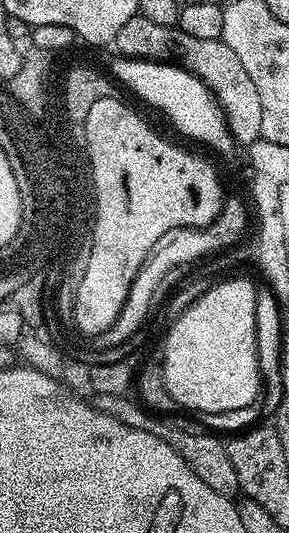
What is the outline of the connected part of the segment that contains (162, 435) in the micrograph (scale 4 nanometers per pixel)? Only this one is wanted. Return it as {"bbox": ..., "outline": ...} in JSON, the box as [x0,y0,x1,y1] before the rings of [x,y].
{"bbox":[93,394,239,498],"outline":[[[96,394],[93,404],[96,409],[113,416],[126,426],[147,431],[149,434],[157,435],[159,439],[164,439],[165,443],[169,443],[183,459],[190,463],[190,469],[197,477],[204,480],[215,491],[221,491],[223,495],[230,498],[234,498],[239,493],[237,471],[234,470],[233,463],[229,460],[228,449],[223,439],[220,440],[209,433],[195,433],[181,425],[173,425],[167,422],[170,420],[149,412],[130,396]]]}

